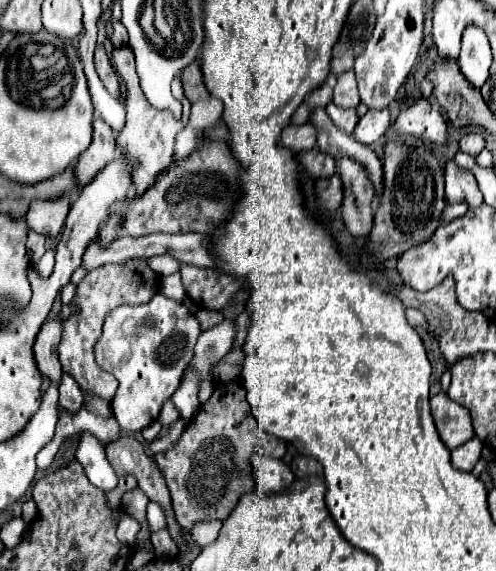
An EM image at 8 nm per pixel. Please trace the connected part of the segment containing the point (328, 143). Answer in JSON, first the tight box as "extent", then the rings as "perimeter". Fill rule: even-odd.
{"extent":[311,109,383,193],"perimeter":[[[315,109],[311,113],[311,121],[317,127],[317,147],[329,155],[333,155],[335,159],[341,157],[351,157],[359,163],[363,163],[371,175],[371,181],[375,185],[375,191],[381,193],[381,181],[383,181],[383,167],[381,161],[377,159],[377,155],[363,143],[355,141],[351,135],[347,135],[345,131],[339,131],[333,121],[329,119],[329,115],[323,109]]]}

